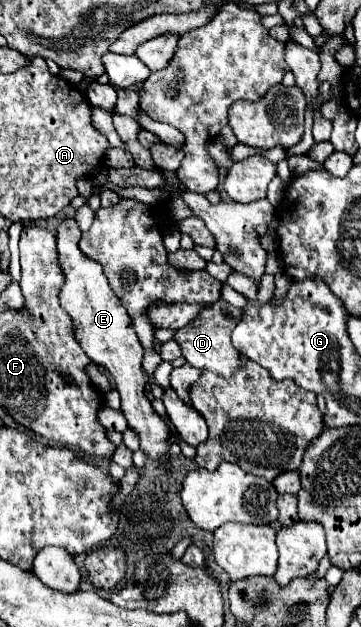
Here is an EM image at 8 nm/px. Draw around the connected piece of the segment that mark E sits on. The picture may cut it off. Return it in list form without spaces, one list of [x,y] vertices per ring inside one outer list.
[[[64,218],[56,226],[56,244],[58,244],[58,264],[64,272],[64,286],[60,290],[60,304],[62,308],[72,316],[74,320],[74,336],[78,338],[82,350],[90,356],[90,360],[102,368],[106,368],[114,380],[116,390],[122,398],[122,412],[128,420],[128,426],[138,432],[140,436],[140,448],[146,452],[152,460],[168,460],[166,452],[170,448],[168,444],[168,426],[162,422],[162,418],[152,410],[150,400],[146,398],[146,376],[142,370],[142,354],[144,348],[134,332],[134,326],[130,322],[130,316],[126,314],[126,308],[122,308],[120,300],[108,286],[108,280],[102,272],[102,266],[82,254],[78,248],[78,242],[82,238],[82,232],[78,228],[78,222],[72,218]]]

